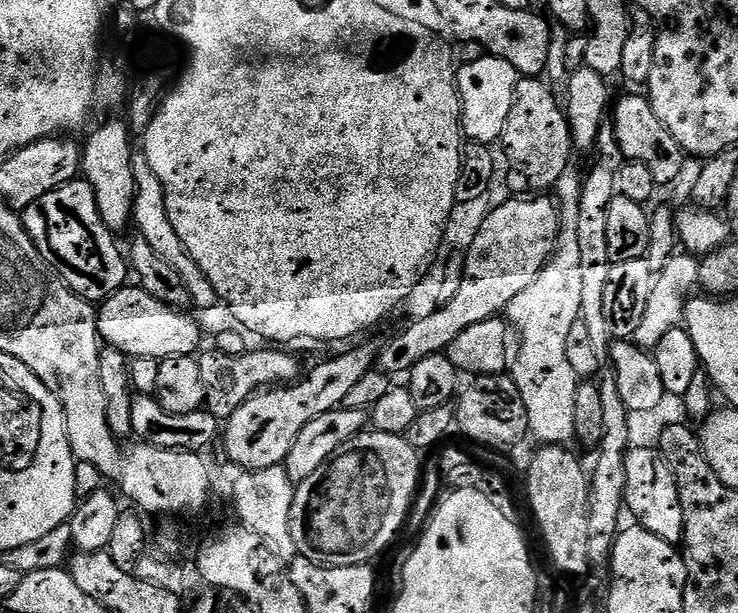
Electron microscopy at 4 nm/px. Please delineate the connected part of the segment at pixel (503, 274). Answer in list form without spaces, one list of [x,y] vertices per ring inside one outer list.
[[[536,194],[531,198],[511,198],[505,202],[504,206],[491,212],[482,222],[474,242],[463,253],[465,268],[462,270],[462,286],[459,287],[458,294],[455,294],[448,304],[435,310],[436,312],[414,321],[409,328],[402,329],[393,340],[383,341],[380,354],[376,357],[376,368],[389,378],[397,378],[396,376],[400,375],[403,377],[411,372],[414,366],[418,366],[418,362],[422,362],[422,358],[447,353],[450,342],[454,342],[454,338],[458,338],[458,334],[462,334],[462,330],[470,330],[470,326],[474,326],[478,322],[486,322],[499,317],[510,302],[522,293],[522,290],[530,286],[538,278],[538,274],[542,273],[548,260],[555,253],[558,230],[557,202],[548,194]]]

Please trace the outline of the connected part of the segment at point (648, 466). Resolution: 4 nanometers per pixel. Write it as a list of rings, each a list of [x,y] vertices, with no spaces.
[[[633,447],[625,458],[626,488],[624,501],[627,511],[636,515],[635,523],[639,527],[650,530],[650,534],[658,534],[666,542],[679,545],[684,538],[684,515],[682,502],[678,498],[676,479],[672,477],[664,457],[655,447]]]

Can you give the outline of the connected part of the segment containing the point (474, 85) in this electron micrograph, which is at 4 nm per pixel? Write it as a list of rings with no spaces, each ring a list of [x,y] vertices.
[[[491,54],[470,65],[459,65],[456,90],[460,97],[460,127],[471,143],[492,146],[503,137],[510,106],[514,106],[517,79],[518,74],[510,62]]]

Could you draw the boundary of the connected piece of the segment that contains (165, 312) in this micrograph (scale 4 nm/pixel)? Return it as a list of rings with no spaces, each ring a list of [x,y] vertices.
[[[125,286],[103,301],[98,308],[96,328],[107,347],[116,348],[129,358],[161,361],[171,356],[193,355],[201,347],[200,328],[194,321],[168,304],[150,298],[150,294],[139,286]]]

